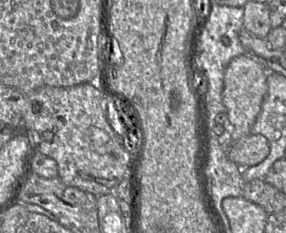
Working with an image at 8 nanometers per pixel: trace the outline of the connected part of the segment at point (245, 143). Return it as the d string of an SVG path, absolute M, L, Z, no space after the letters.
M249 134L239 140L232 140L227 157L240 168L261 163L269 154L268 140L261 134Z

